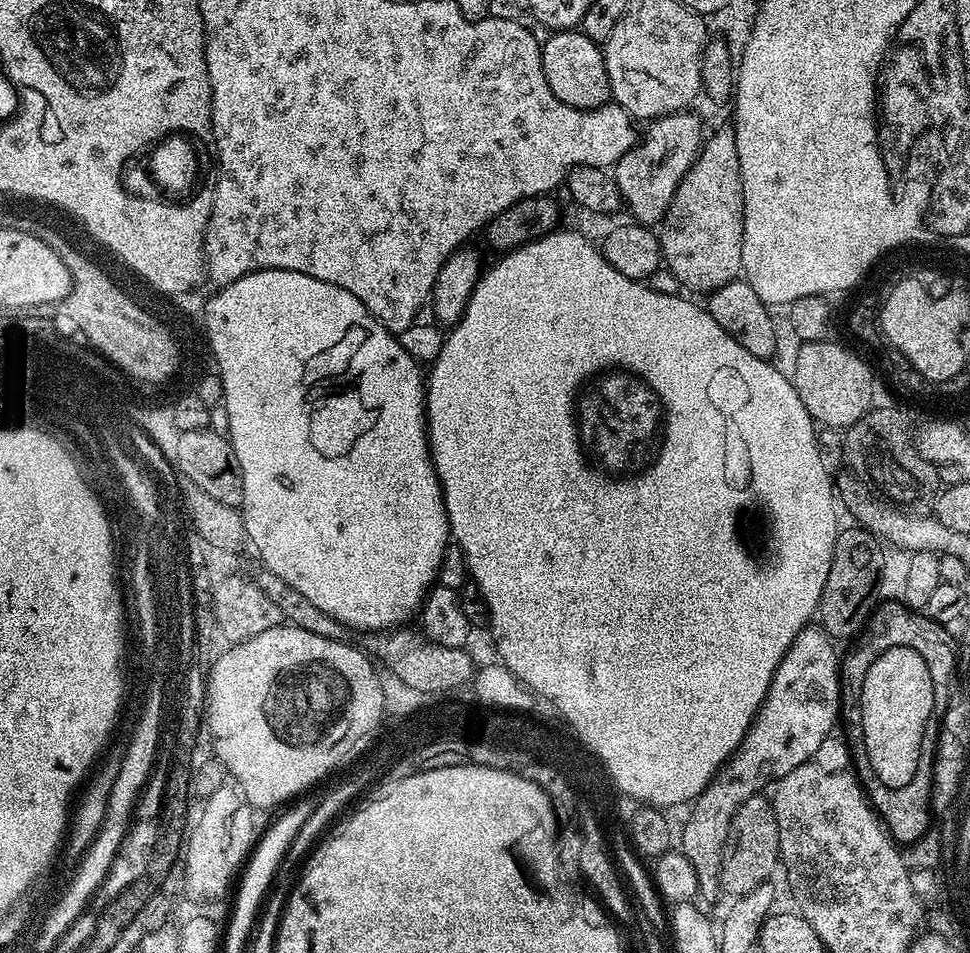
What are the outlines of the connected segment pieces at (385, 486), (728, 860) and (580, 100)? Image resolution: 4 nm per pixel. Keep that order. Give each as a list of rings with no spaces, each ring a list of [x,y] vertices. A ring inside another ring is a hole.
[[[271,268],[270,270],[258,270],[246,274],[242,278],[238,278],[234,282],[223,285],[216,293],[207,297],[210,304],[208,311],[210,315],[206,318],[206,330],[212,332],[212,345],[214,345],[214,354],[217,355],[217,366],[219,375],[227,383],[228,393],[228,415],[229,415],[229,432],[227,437],[232,441],[232,449],[238,458],[238,466],[242,474],[242,490],[244,491],[244,502],[242,505],[242,515],[244,518],[244,535],[247,543],[253,544],[260,551],[260,560],[264,563],[263,567],[272,575],[282,578],[282,582],[286,582],[290,586],[294,586],[294,590],[298,590],[298,594],[306,594],[306,598],[310,598],[310,602],[314,602],[314,606],[318,606],[318,610],[322,610],[326,614],[330,614],[330,618],[334,618],[338,622],[342,622],[350,630],[356,628],[360,634],[369,632],[383,632],[385,630],[396,629],[407,625],[411,616],[421,611],[424,598],[428,594],[428,589],[433,587],[434,581],[437,579],[436,571],[440,568],[440,563],[444,560],[444,551],[447,550],[448,544],[450,548],[450,533],[448,530],[448,515],[446,514],[446,506],[444,505],[444,495],[442,494],[442,486],[440,480],[436,477],[436,468],[432,465],[432,451],[428,449],[428,417],[426,415],[426,380],[420,376],[421,366],[418,360],[411,352],[407,352],[400,345],[399,339],[393,333],[386,330],[386,326],[382,326],[370,314],[370,310],[366,310],[366,306],[362,306],[362,302],[358,302],[358,298],[354,298],[354,294],[350,294],[350,290],[342,290],[338,286],[334,286],[330,282],[322,282],[318,278],[310,278],[306,274],[298,274],[294,270],[278,270]]]
[[[767,795],[750,797],[734,814],[728,825],[728,846],[720,869],[720,886],[732,898],[744,896],[773,879],[772,871],[780,864],[780,843],[778,842],[778,818],[774,818],[772,801]]]
[[[556,30],[540,45],[540,61],[550,90],[566,106],[600,108],[612,100],[612,87],[601,45],[582,30]]]

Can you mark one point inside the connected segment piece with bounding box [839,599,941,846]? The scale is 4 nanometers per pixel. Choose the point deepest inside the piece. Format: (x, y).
(904, 810)

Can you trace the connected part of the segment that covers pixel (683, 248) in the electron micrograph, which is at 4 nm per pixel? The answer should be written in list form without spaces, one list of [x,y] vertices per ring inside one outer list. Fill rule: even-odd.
[[[728,124],[705,139],[695,163],[677,186],[667,214],[661,220],[658,235],[665,267],[671,270],[685,289],[690,288],[701,294],[728,285],[743,271],[744,218],[736,129]]]

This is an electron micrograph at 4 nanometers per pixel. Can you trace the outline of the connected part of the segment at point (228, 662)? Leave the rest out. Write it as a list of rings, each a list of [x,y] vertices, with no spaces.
[[[285,622],[280,625],[278,628],[271,628],[270,630],[262,630],[262,634],[256,635],[254,638],[250,638],[246,642],[242,642],[241,644],[234,644],[228,646],[224,651],[219,653],[217,658],[217,662],[214,663],[213,673],[211,675],[211,679],[213,679],[212,683],[212,716],[207,721],[207,727],[210,731],[214,733],[214,738],[212,739],[212,743],[216,750],[216,757],[220,759],[221,763],[224,764],[225,773],[229,777],[232,776],[237,780],[235,783],[238,785],[239,791],[242,793],[245,800],[248,801],[249,804],[252,805],[253,809],[260,810],[260,808],[272,808],[275,804],[280,804],[279,806],[284,806],[289,803],[293,798],[299,797],[301,794],[307,793],[304,792],[307,790],[311,784],[316,784],[320,779],[323,778],[324,775],[327,774],[328,771],[335,769],[339,762],[338,758],[342,754],[346,754],[347,752],[352,751],[352,747],[356,743],[359,743],[359,738],[363,732],[369,732],[372,728],[372,724],[377,724],[377,717],[380,717],[380,706],[384,703],[384,699],[380,696],[380,689],[384,686],[381,678],[376,677],[378,674],[377,665],[373,665],[371,667],[368,664],[364,664],[364,659],[369,657],[367,651],[363,651],[361,656],[356,656],[356,652],[353,652],[355,647],[355,643],[345,642],[344,640],[331,640],[330,638],[322,638],[322,634],[310,634],[310,630],[302,630],[301,628],[293,628],[291,624]]]

